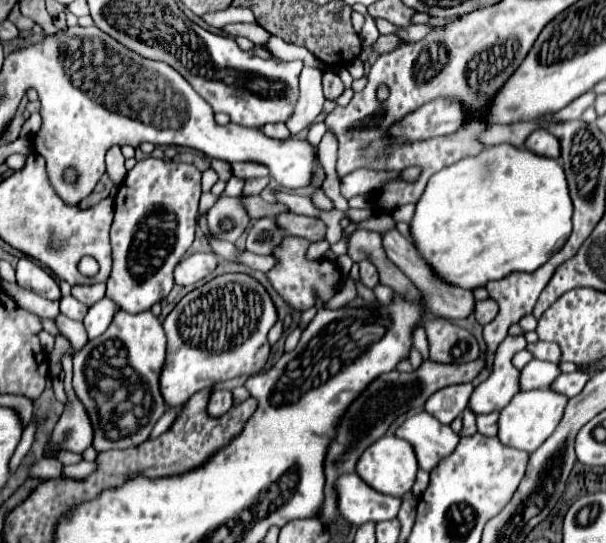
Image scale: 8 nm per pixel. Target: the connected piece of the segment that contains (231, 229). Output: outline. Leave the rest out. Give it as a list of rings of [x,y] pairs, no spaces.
[[[222,196],[210,210],[208,210],[208,228],[210,234],[218,240],[236,242],[242,232],[246,230],[250,218],[240,206],[238,198]]]

